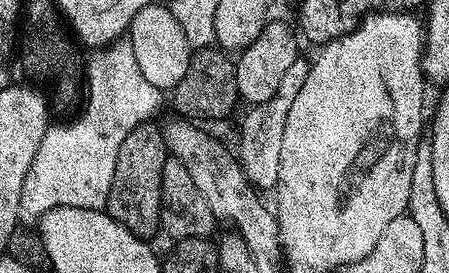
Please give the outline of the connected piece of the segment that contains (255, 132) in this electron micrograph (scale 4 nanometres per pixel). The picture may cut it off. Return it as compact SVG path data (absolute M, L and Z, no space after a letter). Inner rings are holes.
M300 55L293 59L293 64L281 78L281 87L265 103L250 106L243 117L243 126L239 129L239 150L237 156L245 175L256 190L274 190L279 184L281 175L281 143L285 136L285 119L289 119L289 111L293 108L293 99L297 99L297 91L301 91L301 83L305 83L305 75L311 70L308 58Z

